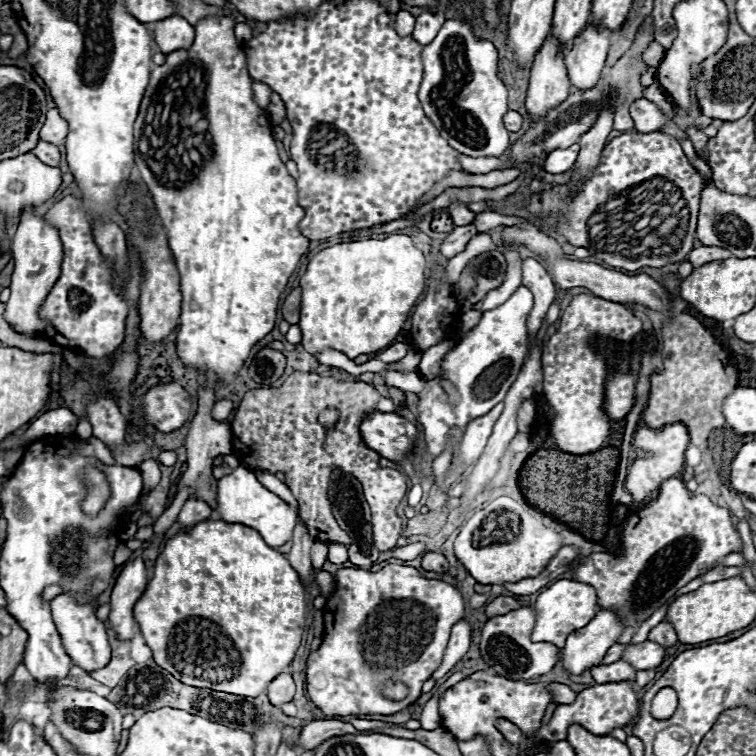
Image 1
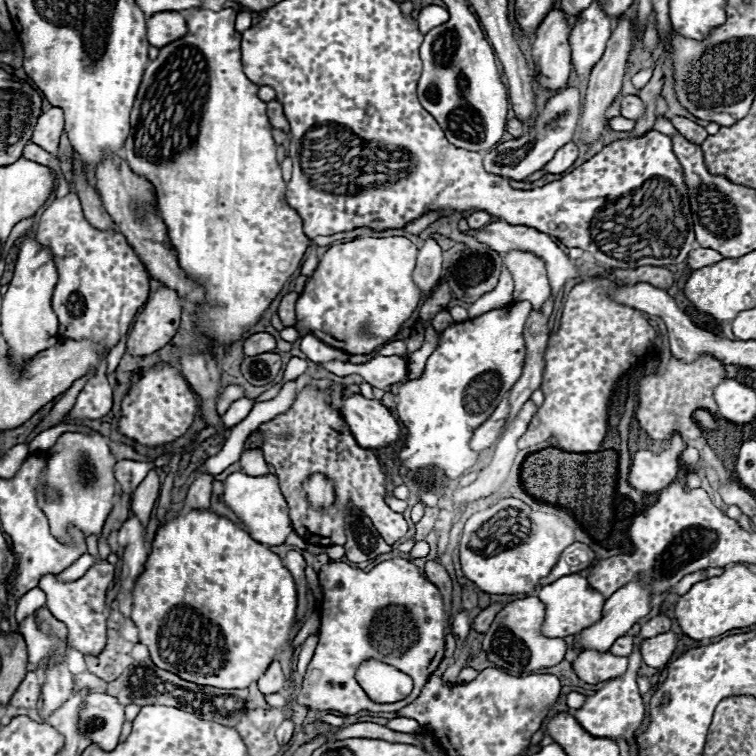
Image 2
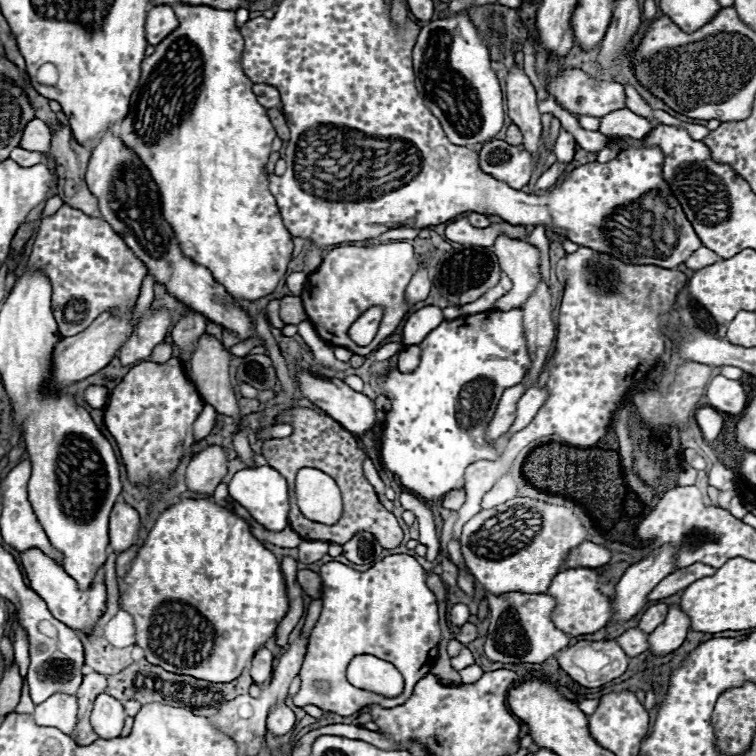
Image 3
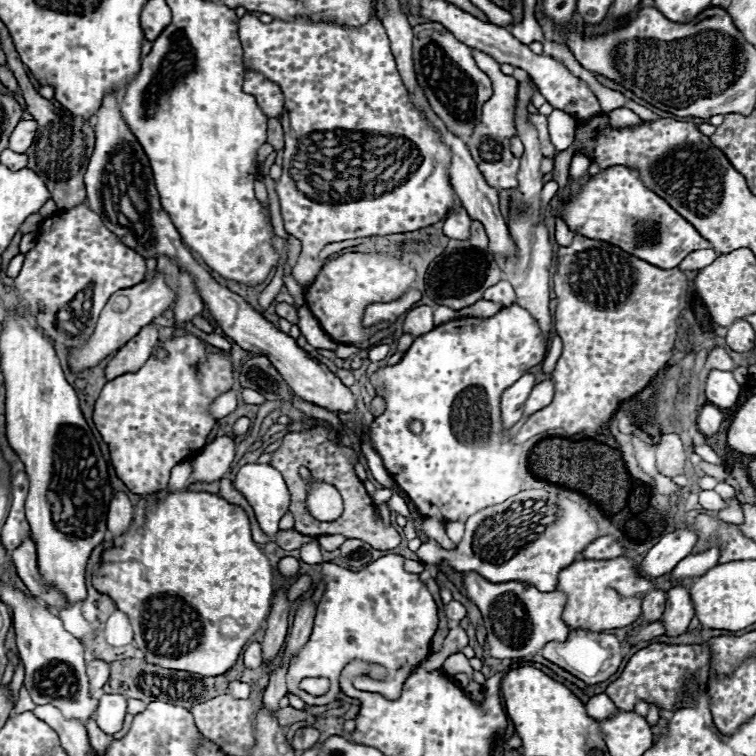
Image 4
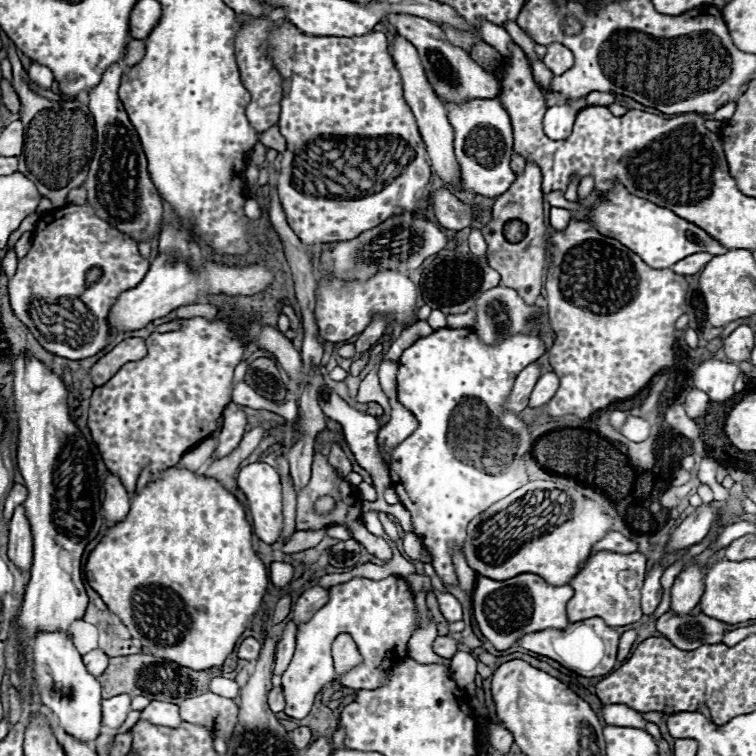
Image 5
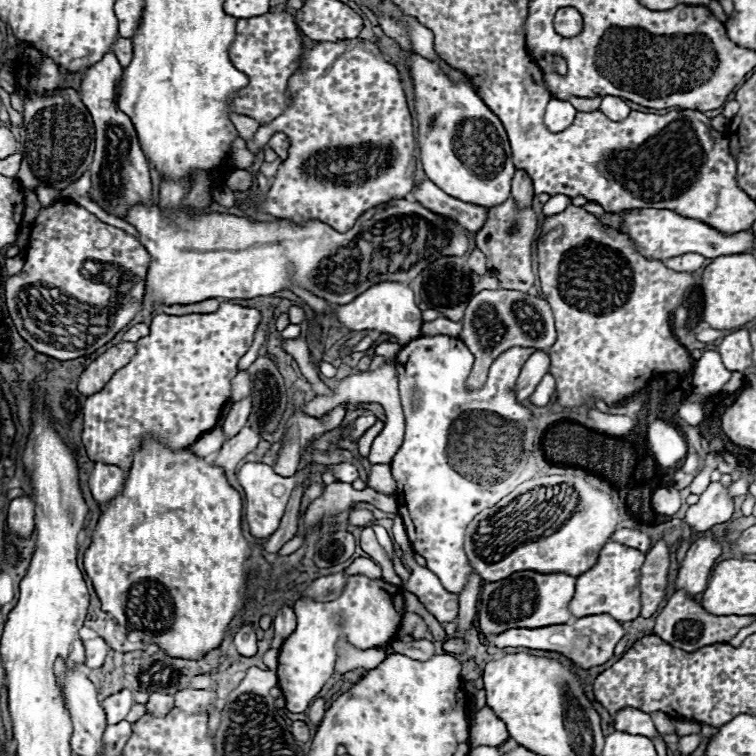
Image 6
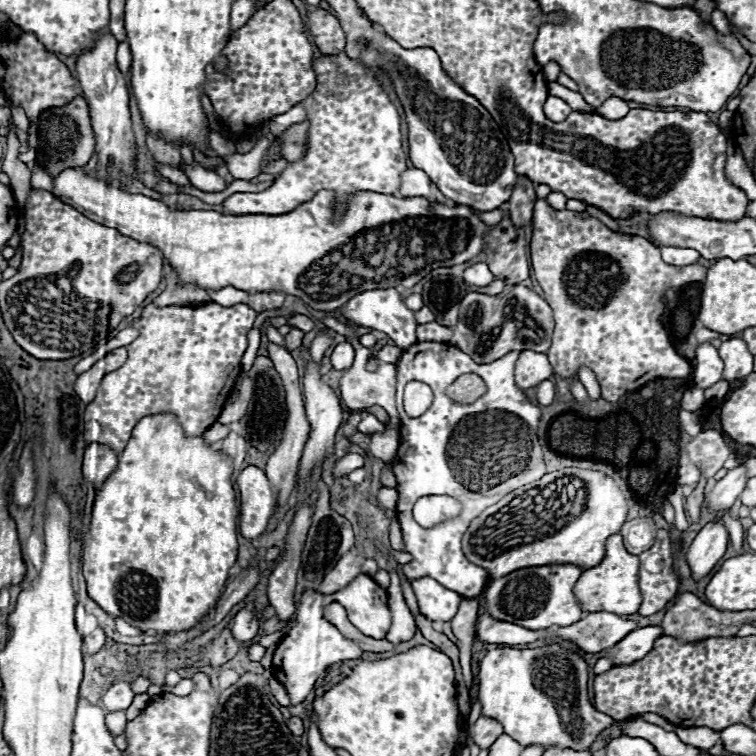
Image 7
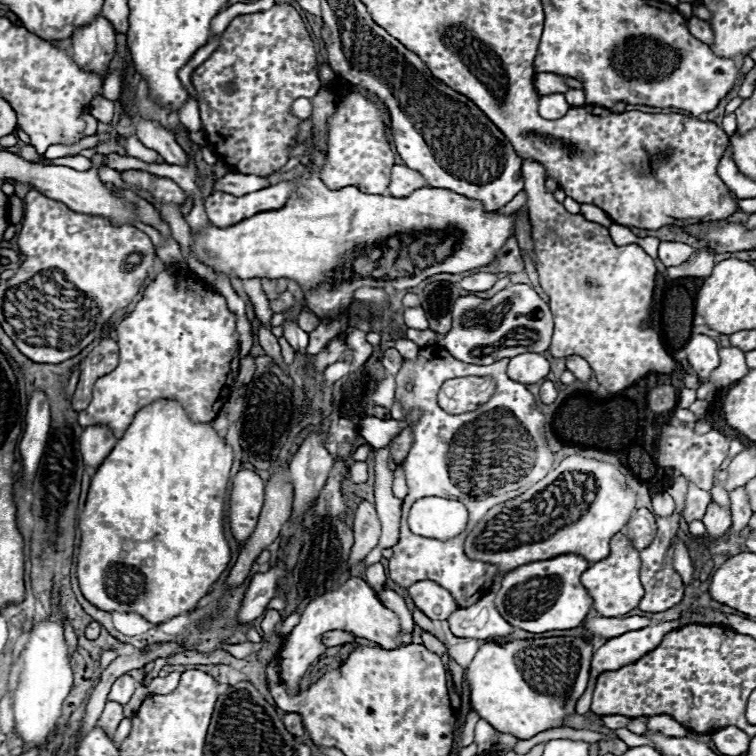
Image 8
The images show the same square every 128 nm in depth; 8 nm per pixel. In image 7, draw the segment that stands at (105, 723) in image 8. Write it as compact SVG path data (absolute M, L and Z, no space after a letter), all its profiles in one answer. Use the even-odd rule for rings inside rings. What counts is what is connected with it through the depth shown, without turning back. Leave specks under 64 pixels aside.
M110 712L106 716L106 726L108 726L108 730L110 730L110 734L114 738L120 736L124 732L124 728L126 728L126 716L124 716L124 712Z

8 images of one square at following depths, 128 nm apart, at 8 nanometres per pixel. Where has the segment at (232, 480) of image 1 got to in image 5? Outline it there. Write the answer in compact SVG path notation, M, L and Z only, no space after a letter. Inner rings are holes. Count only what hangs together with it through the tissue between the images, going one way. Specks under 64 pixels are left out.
M254 462L240 470L238 488L248 498L256 536L266 544L274 544L282 530L282 486L278 472L264 462Z

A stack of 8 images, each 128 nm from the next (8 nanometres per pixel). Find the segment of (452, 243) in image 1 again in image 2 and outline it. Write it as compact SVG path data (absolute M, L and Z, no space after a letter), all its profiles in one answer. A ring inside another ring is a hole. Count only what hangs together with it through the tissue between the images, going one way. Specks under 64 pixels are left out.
M474 212L474 214L468 218L470 230L478 230L478 228L486 226L488 222L490 222L490 214L488 214L488 212Z

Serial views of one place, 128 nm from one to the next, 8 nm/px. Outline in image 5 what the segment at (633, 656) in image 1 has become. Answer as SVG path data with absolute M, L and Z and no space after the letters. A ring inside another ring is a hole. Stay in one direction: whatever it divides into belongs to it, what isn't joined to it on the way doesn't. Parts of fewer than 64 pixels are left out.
M690 564L676 578L672 592L670 592L670 598L672 598L670 610L676 616L690 614L692 608L698 604L698 600L702 596L702 576L704 576L704 572L700 570L700 566Z

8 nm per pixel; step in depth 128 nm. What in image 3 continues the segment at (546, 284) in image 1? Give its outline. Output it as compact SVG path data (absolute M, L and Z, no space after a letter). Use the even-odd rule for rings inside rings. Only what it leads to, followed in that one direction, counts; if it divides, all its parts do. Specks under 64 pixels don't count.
M498 236L494 244L494 252L500 260L500 268L508 274L514 282L514 288L502 296L494 308L496 310L512 310L520 308L536 290L538 286L538 266L540 266L540 252L522 240L512 240L508 236Z

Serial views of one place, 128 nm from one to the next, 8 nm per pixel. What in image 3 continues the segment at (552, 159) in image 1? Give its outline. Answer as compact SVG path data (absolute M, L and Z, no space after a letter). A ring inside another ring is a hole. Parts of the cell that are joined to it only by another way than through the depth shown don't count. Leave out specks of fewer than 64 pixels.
M560 130L558 138L556 138L556 144L554 144L556 160L562 162L562 164L572 162L574 160L574 146L576 146L576 140L566 130Z

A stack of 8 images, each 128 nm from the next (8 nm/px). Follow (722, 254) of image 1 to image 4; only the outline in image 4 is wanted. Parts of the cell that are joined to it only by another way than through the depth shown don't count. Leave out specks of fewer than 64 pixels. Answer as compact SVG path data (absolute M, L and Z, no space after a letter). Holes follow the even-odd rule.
M712 248L696 250L696 252L688 254L678 268L680 268L680 270L698 270L698 268L704 268L706 264L712 264L716 258L718 258L718 254L716 254Z

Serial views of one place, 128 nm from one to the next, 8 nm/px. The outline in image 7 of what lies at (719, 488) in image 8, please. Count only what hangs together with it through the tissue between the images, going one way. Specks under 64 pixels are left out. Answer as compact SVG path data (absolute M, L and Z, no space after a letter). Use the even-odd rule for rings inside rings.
M728 512L722 516L722 520L724 520L724 524L726 524L726 528L728 528L728 532L730 532L730 538L732 538L732 546L742 554L742 552L750 552L750 550L744 550L742 546L742 540L744 540L744 532L742 532L742 526L740 526L740 522L738 520L734 520Z

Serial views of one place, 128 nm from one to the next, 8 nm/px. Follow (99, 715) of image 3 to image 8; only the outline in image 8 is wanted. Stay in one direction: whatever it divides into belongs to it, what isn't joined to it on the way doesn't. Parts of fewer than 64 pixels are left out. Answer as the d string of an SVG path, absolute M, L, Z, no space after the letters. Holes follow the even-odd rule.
M124 674L124 676L120 676L120 678L112 684L112 690L110 690L110 694L108 694L108 700L114 700L114 702L118 702L118 704L128 704L128 700L132 698L136 686L138 686L136 680L134 680L132 676Z

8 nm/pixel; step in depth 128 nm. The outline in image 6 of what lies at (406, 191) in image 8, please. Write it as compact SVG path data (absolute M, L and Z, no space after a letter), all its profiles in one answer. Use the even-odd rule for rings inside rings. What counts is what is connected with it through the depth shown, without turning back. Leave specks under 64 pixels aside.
M430 180L416 184L412 194L424 208L430 208L434 214L460 224L468 232L478 232L478 228L486 222L486 208L448 196Z

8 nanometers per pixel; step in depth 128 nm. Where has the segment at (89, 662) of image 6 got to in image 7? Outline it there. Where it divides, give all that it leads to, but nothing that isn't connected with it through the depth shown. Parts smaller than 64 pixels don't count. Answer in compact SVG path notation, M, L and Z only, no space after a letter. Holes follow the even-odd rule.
M96 628L92 634L84 636L84 652L86 654L96 654L102 646L104 646L104 632L100 628Z

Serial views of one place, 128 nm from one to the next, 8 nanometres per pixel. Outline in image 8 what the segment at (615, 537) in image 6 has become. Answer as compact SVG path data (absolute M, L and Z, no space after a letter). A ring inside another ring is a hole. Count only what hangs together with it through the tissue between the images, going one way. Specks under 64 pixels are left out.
M640 508L632 514L630 522L624 526L624 534L636 550L644 550L654 540L654 514L646 508Z

